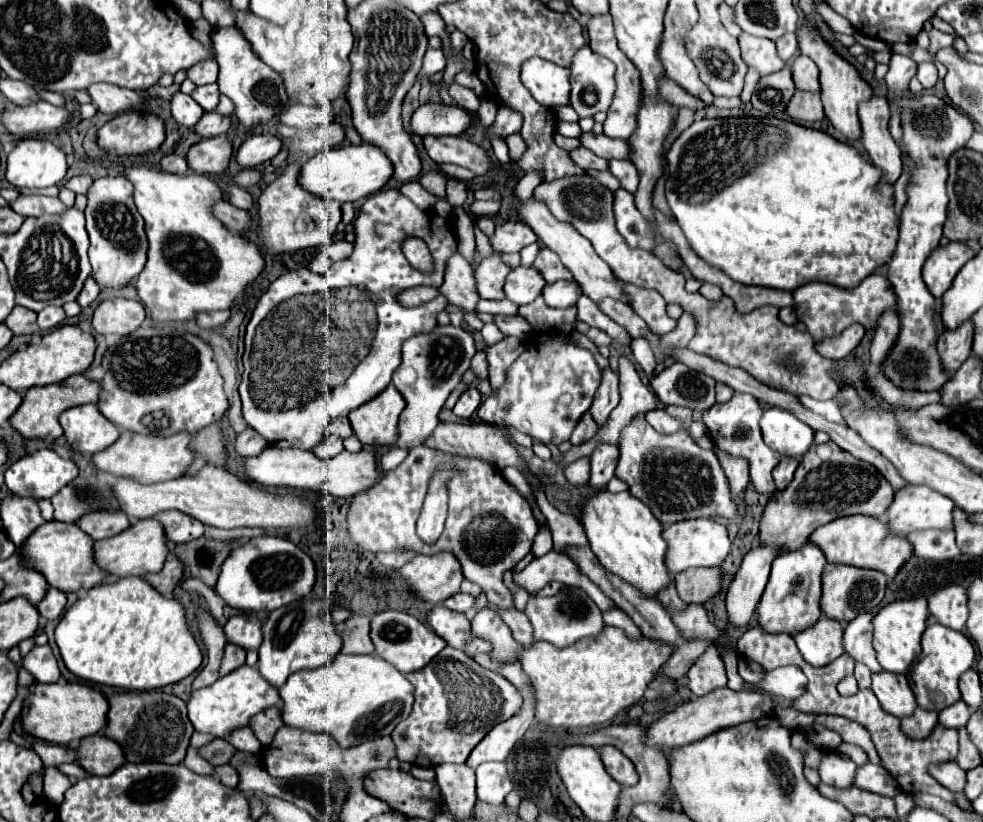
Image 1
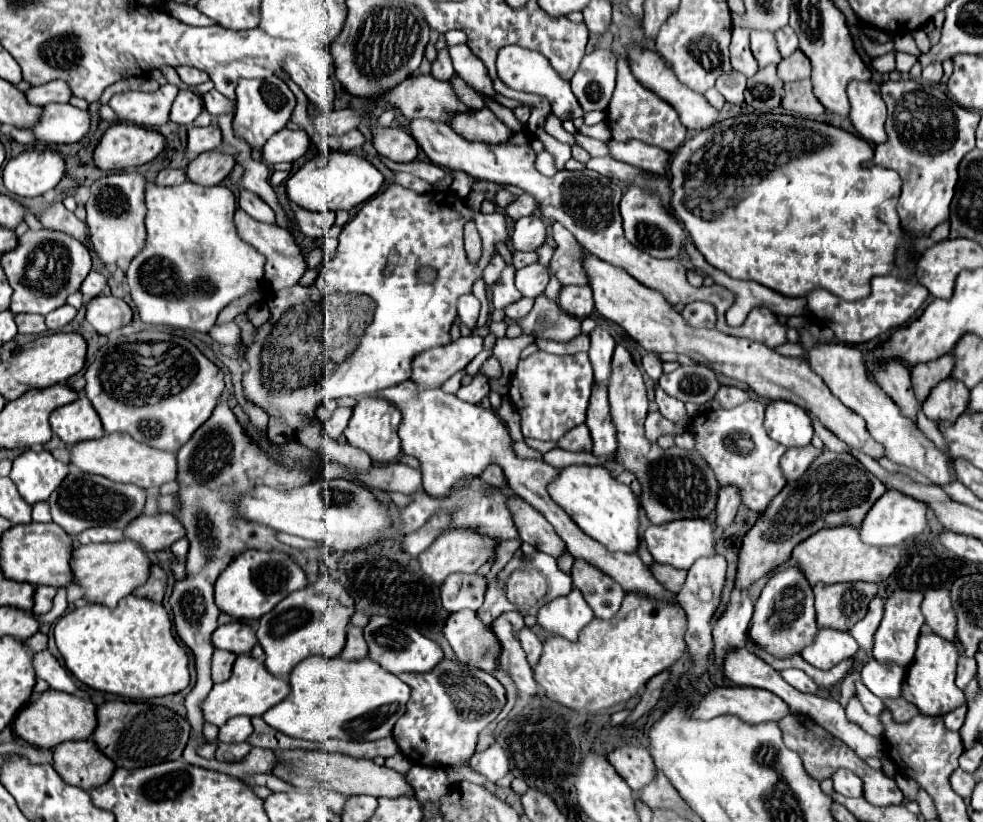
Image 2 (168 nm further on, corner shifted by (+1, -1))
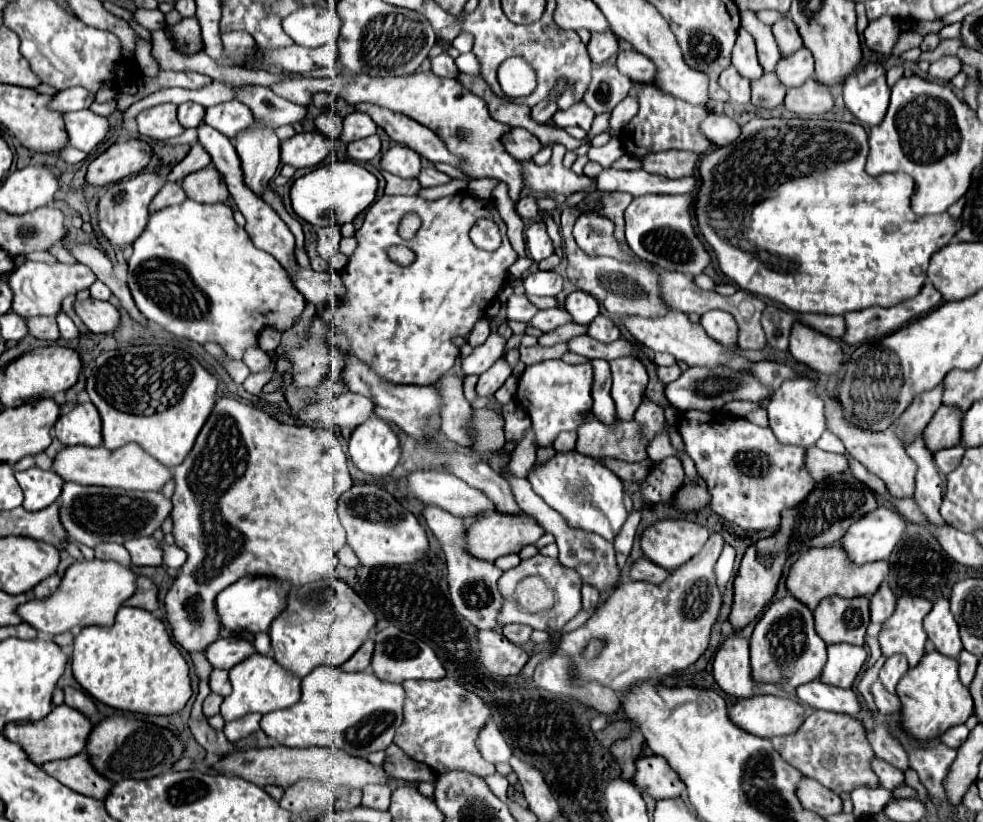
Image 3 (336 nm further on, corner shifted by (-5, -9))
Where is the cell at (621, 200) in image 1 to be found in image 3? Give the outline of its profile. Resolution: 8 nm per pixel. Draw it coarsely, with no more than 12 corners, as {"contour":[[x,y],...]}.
{"contour":[[639,196],[625,240],[661,270],[703,274],[693,196]]}

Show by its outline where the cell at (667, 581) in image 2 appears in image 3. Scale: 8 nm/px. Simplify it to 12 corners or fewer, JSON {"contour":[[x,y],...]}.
{"contour":[[647,558],[633,562],[631,580],[661,584],[667,570]]}

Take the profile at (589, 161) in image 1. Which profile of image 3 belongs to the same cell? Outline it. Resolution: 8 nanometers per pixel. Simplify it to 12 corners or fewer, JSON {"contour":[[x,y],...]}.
{"contour":[[603,170],[601,192],[691,194],[695,178]]}

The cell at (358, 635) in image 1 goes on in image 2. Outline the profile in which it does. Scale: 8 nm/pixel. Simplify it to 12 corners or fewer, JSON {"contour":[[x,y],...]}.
{"contour":[[347,626],[347,644],[339,656],[361,660],[369,648],[359,626]]}

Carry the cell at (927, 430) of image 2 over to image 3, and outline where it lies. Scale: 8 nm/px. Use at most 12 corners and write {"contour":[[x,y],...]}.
{"contour":[[963,446],[941,450],[935,464],[943,474],[959,466]]}

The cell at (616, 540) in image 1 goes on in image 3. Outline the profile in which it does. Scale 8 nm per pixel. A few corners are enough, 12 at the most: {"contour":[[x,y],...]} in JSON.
{"contour":[[555,452],[527,480],[571,526],[609,542],[629,512],[601,460]]}

